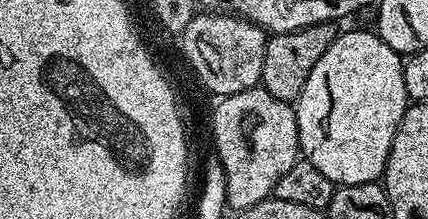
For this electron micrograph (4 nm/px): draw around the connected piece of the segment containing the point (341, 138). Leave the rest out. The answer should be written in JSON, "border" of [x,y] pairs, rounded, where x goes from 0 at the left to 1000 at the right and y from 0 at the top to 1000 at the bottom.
{"border":[[[860,137],[787,151],[771,219],[752,237],[752,274],[724,311],[715,402],[706,402],[687,470],[703,708],[785,849],[895,817],[925,589],[958,479],[944,361],[946,269],[925,247],[911,201],[893,187],[886,155]]]}

